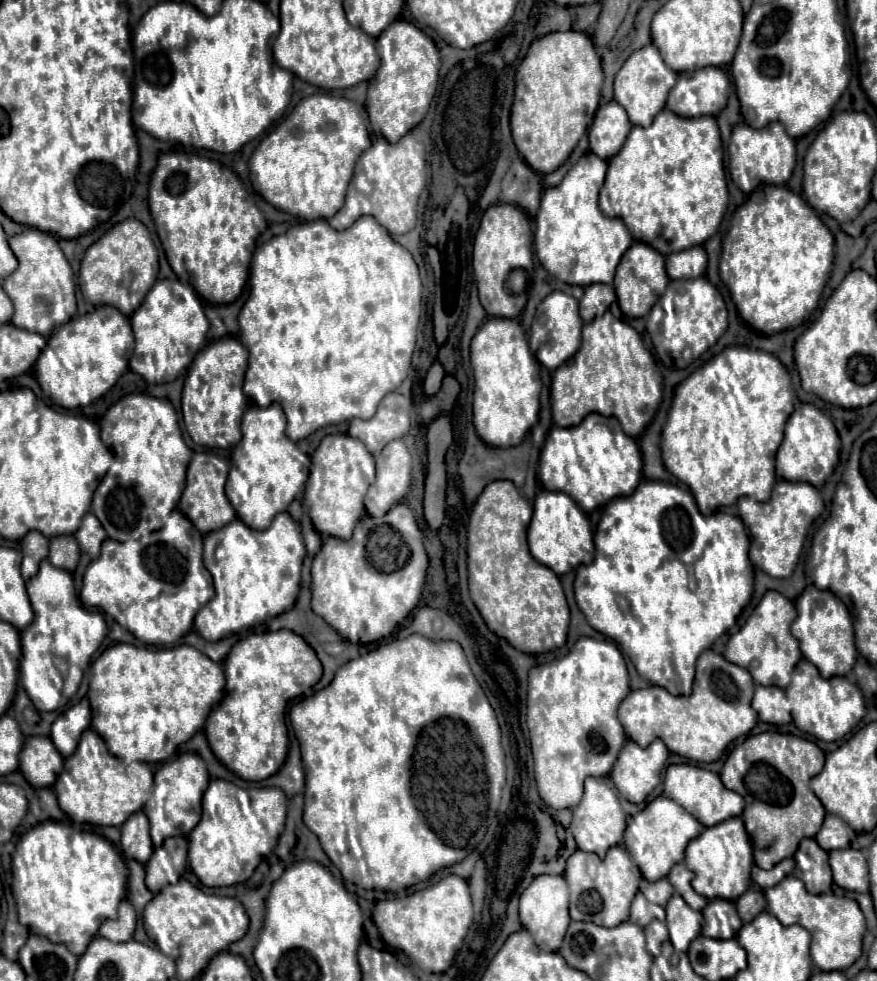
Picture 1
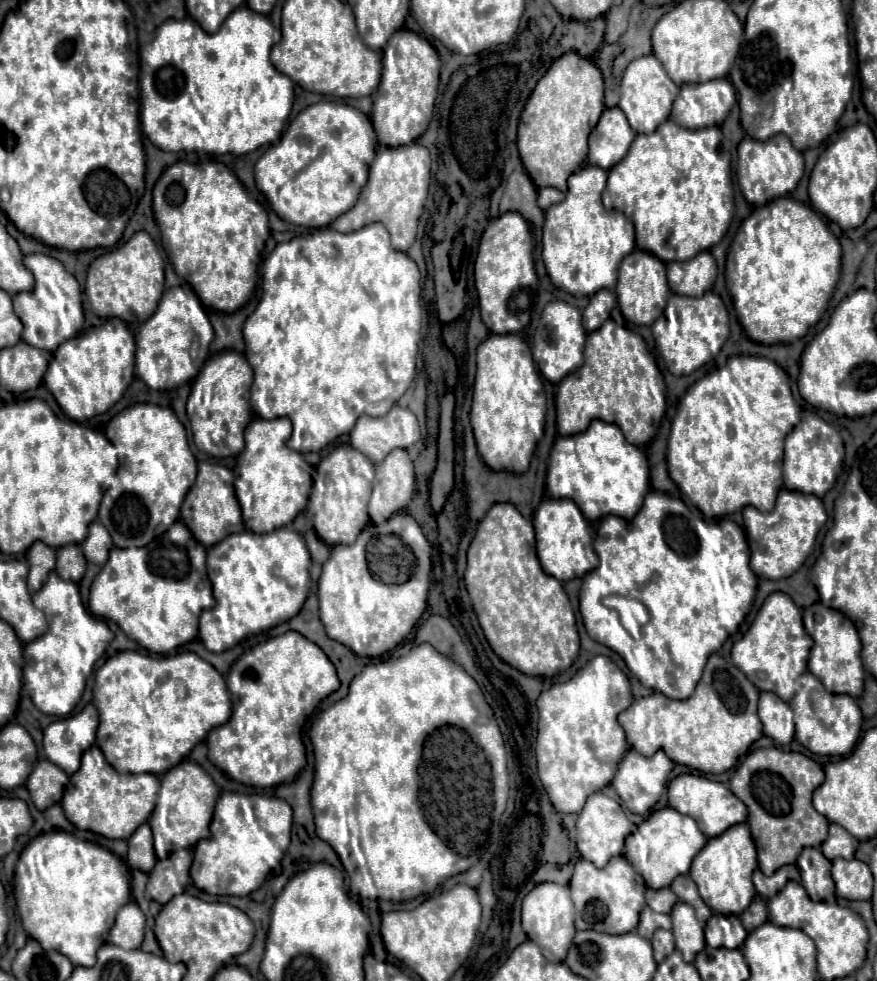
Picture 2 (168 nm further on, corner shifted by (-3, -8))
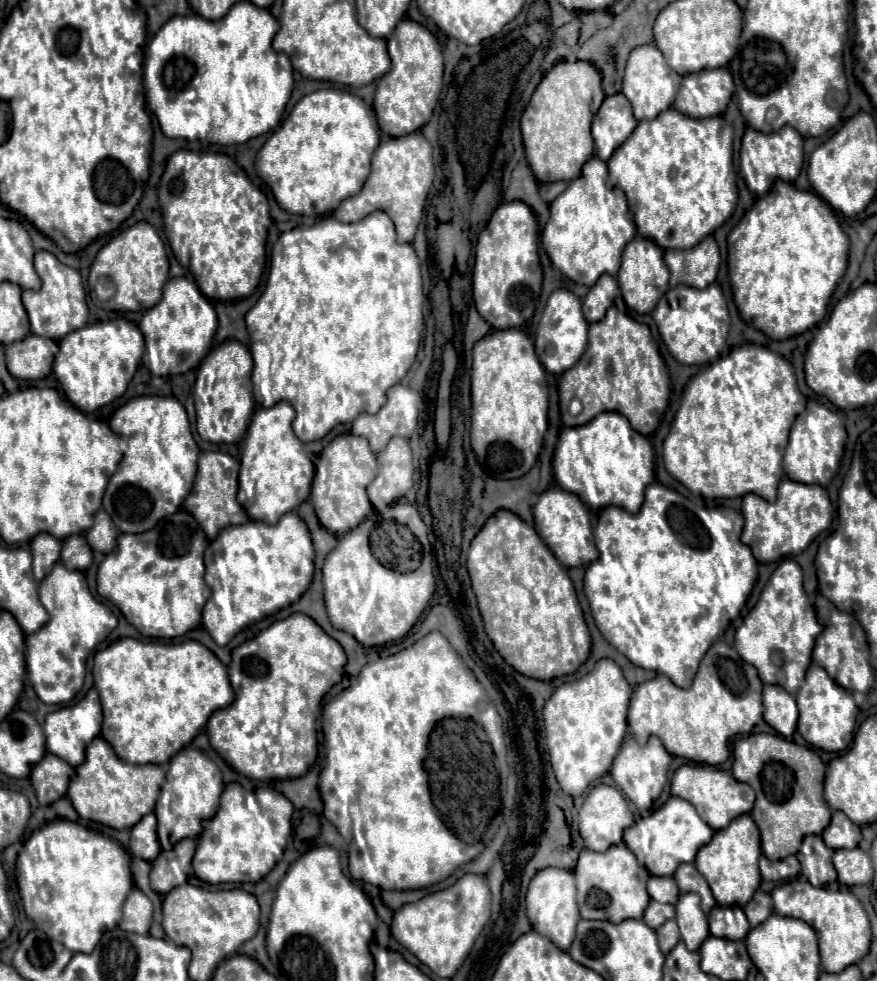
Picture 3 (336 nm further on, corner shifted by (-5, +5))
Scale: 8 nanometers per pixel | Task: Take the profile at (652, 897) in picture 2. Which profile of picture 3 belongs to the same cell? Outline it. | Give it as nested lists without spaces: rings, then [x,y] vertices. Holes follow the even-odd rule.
[[[650,876],[648,894],[662,904],[674,904],[678,900],[680,892],[670,876]]]

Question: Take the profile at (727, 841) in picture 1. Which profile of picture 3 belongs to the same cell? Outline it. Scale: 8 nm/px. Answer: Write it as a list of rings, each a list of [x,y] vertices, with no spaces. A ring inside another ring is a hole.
[[[746,814],[738,816],[738,820],[732,820],[728,828],[714,832],[712,840],[698,850],[694,864],[710,884],[710,890],[720,906],[744,906],[752,898],[762,880],[758,870],[760,854],[762,850],[758,828],[752,816]]]

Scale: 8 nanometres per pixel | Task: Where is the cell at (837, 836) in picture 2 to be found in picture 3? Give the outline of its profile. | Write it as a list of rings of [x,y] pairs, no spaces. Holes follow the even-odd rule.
[[[834,812],[830,826],[822,834],[824,842],[828,848],[838,850],[838,848],[856,848],[860,842],[860,826],[848,820],[844,812]]]

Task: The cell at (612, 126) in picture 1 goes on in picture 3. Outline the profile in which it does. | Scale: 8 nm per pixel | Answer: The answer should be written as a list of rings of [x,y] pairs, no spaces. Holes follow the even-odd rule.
[[[622,94],[606,96],[592,122],[592,138],[596,156],[608,160],[612,152],[632,134],[638,120],[632,114],[630,102]]]

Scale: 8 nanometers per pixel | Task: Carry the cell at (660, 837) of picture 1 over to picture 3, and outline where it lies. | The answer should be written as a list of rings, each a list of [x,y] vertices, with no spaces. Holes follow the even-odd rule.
[[[670,796],[666,804],[652,814],[636,820],[630,828],[624,832],[626,846],[634,852],[640,864],[648,868],[654,876],[672,876],[678,868],[678,864],[694,862],[694,856],[700,846],[704,846],[712,838],[714,830],[694,812],[694,806],[682,798]]]

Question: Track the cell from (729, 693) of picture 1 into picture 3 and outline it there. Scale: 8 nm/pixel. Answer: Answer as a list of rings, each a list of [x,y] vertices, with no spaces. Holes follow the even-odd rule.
[[[716,642],[710,646],[706,656],[702,658],[702,664],[698,668],[698,674],[690,688],[682,690],[670,682],[668,676],[660,674],[648,682],[642,682],[634,688],[630,710],[628,710],[628,728],[630,734],[638,740],[638,744],[646,744],[648,736],[658,736],[666,750],[674,756],[682,756],[694,762],[704,764],[722,764],[730,756],[730,742],[736,736],[748,736],[752,728],[762,720],[762,680],[758,678],[758,672],[754,666],[746,664],[738,652],[728,646],[726,642]]]

